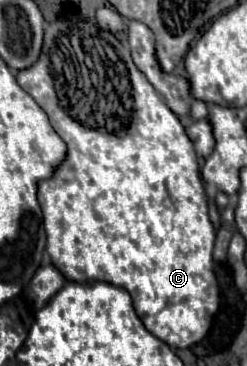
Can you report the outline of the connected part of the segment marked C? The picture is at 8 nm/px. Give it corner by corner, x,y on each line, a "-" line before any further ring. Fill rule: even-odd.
68,18
62,20
54,20
54,22
46,22
44,26
44,44
42,44
42,54
40,58
24,70
18,70
16,80
18,84
38,102
38,106
46,112
46,116
50,118
52,128
58,132
58,136
66,142
66,158
62,160
62,164
54,170
54,174
46,180
38,182
38,202
44,214
44,230
46,230
46,250
52,258
52,264
68,278
74,282
110,282
114,286
126,288
134,300
134,308
136,314
140,316
140,320
144,322
144,326
158,336
160,340
164,340
166,344
170,344
172,348
188,348
194,346
196,342
200,342
212,322
212,316
218,310
220,304
220,292
218,292
218,282
214,276
214,260
212,260
212,248
214,248
214,226
208,218
208,198
200,180
200,172
198,172
198,158
194,154
194,146
190,142
190,138
184,132
182,122
178,120
178,116
166,106
166,102
162,100
162,96
154,90
154,86
148,82
148,78
136,68
136,64
132,62
130,50
126,46
122,46
122,42
108,30
98,28
92,20
70,20
64,22

